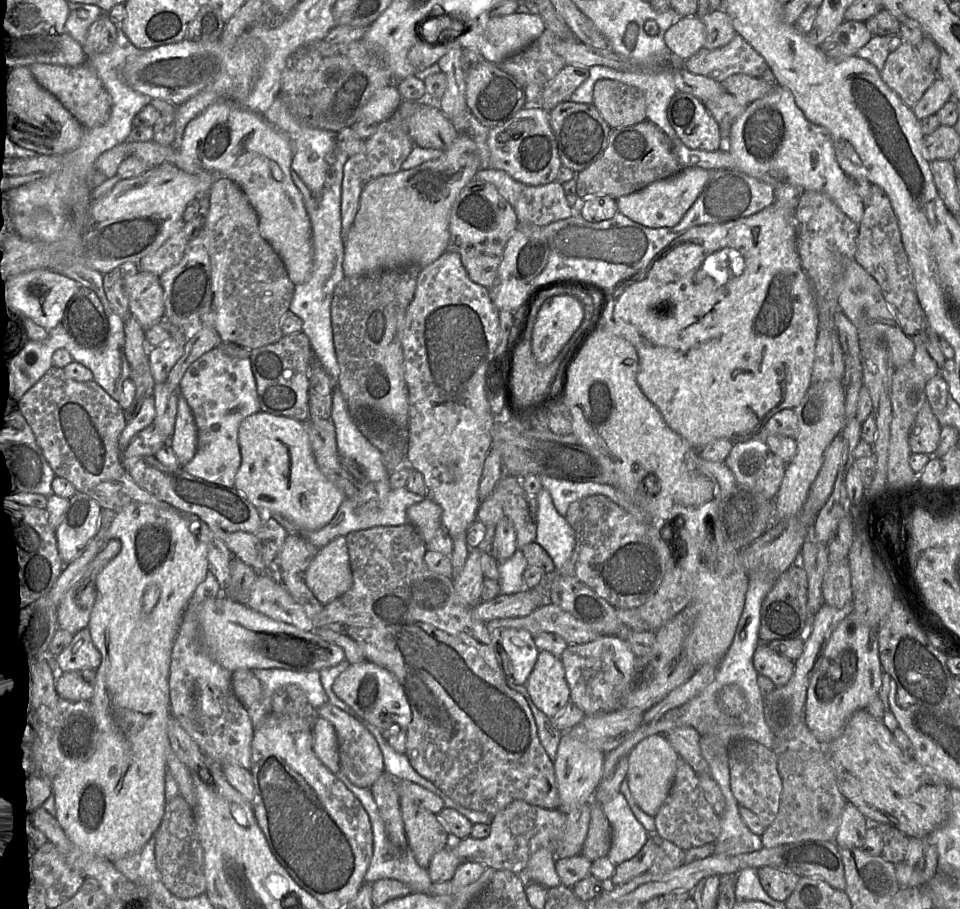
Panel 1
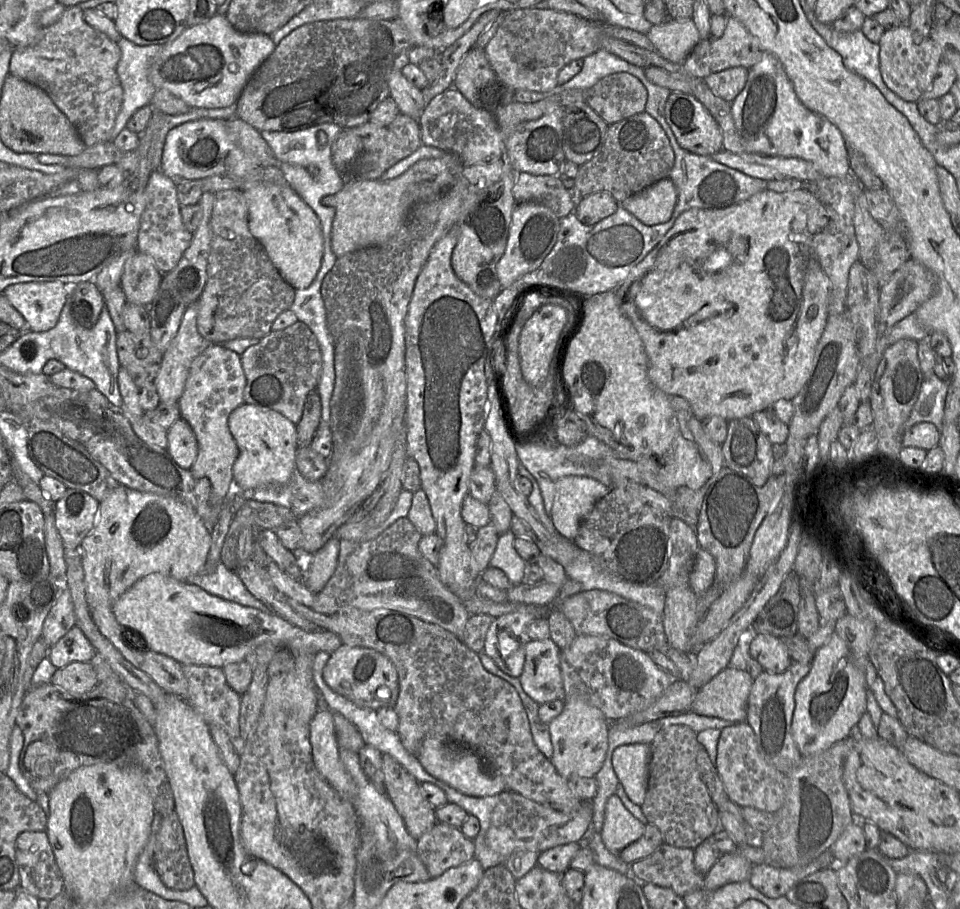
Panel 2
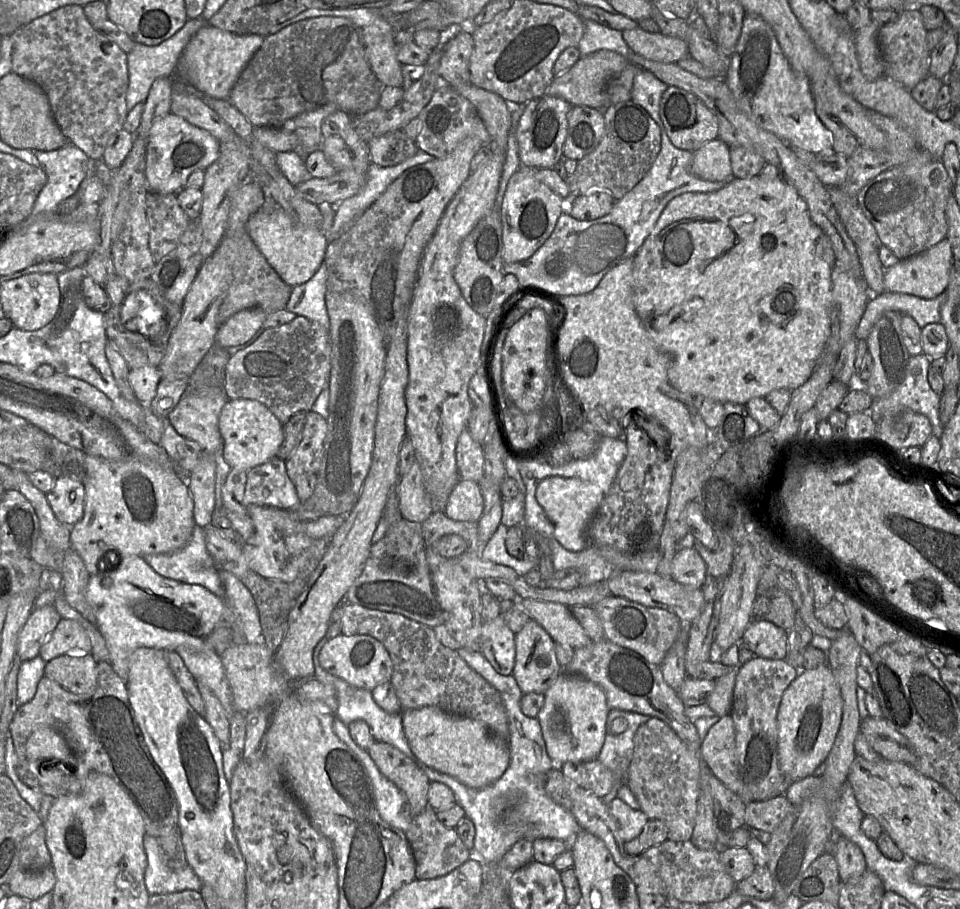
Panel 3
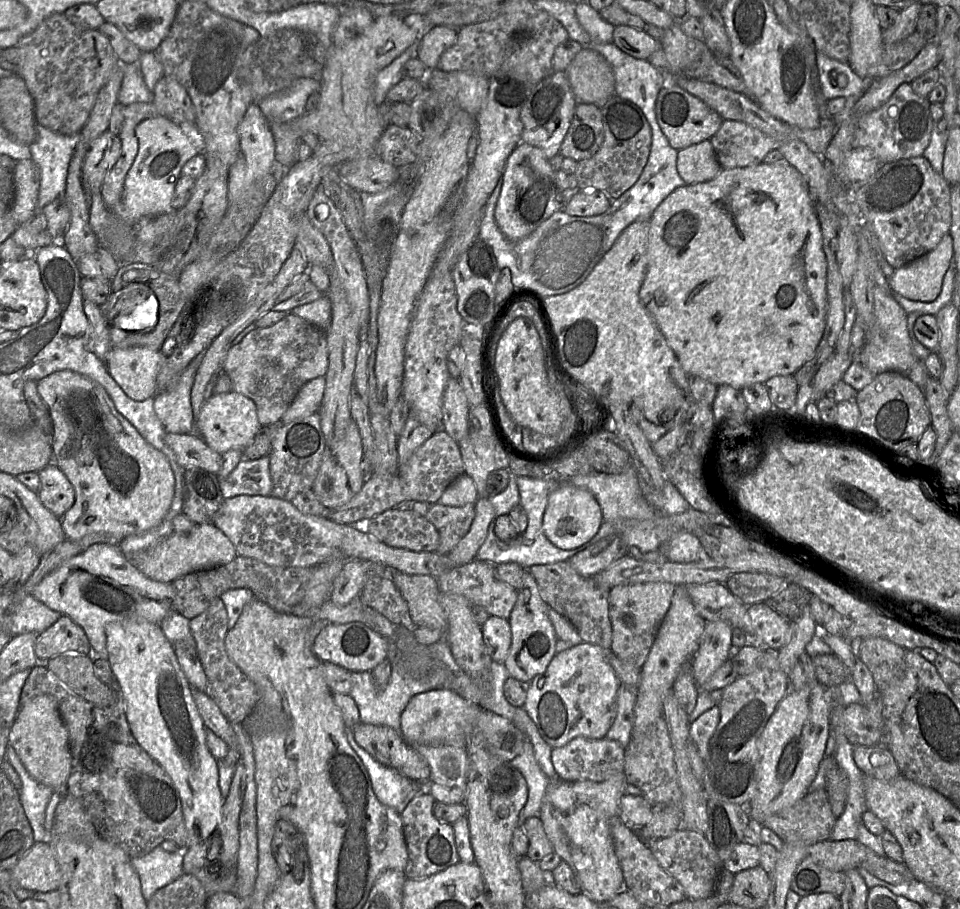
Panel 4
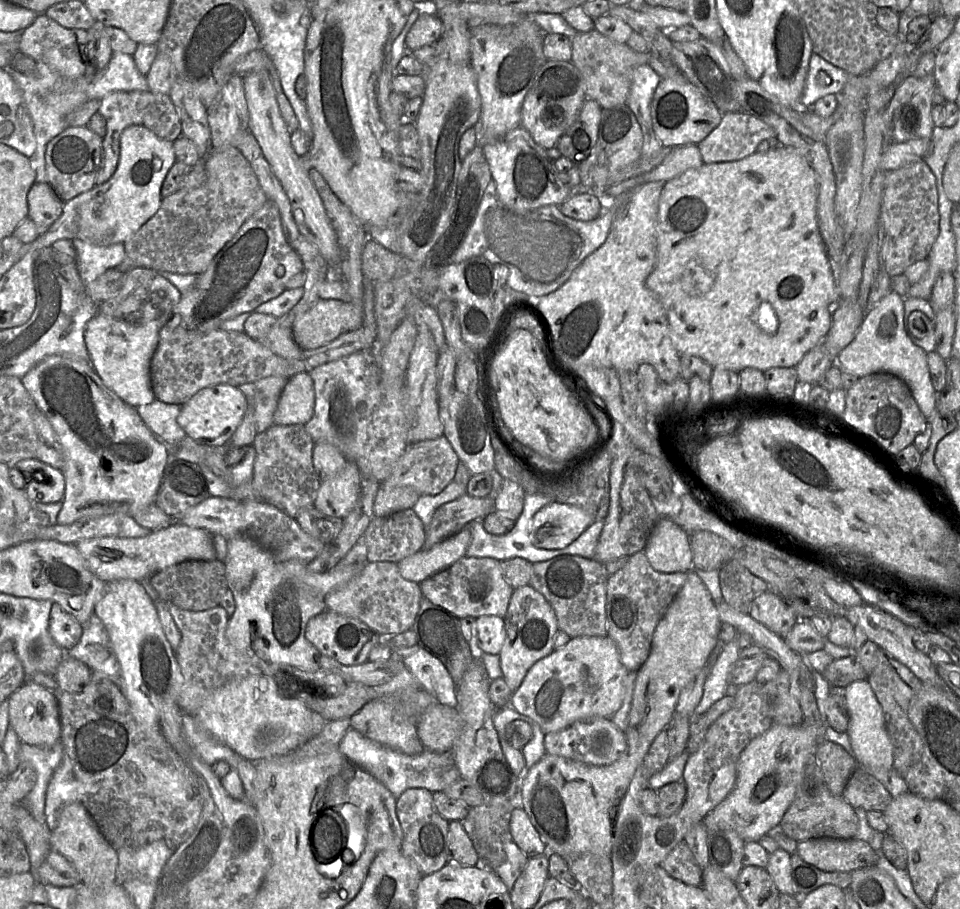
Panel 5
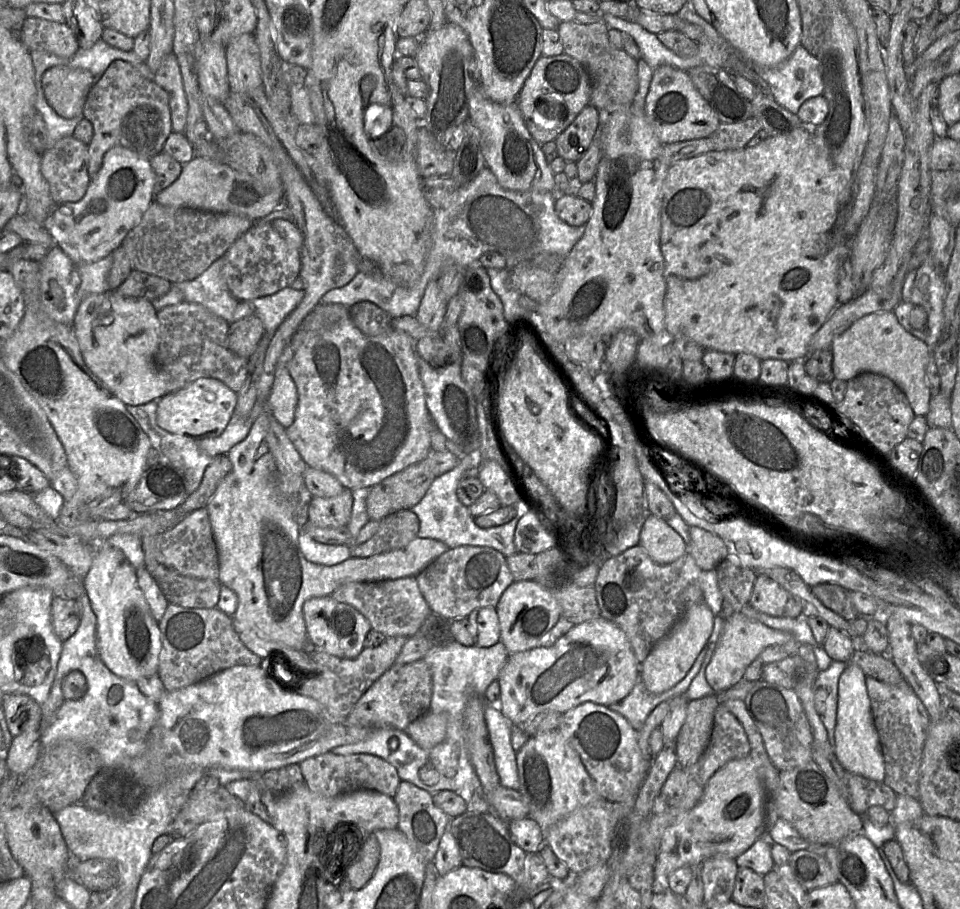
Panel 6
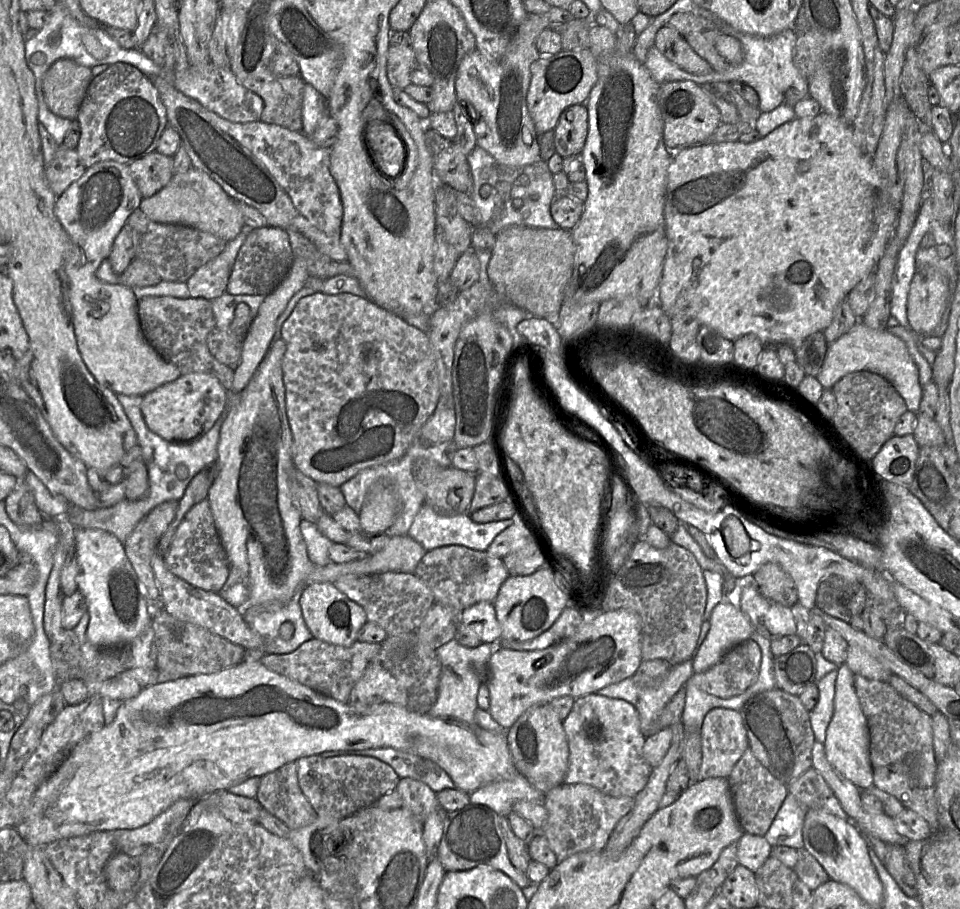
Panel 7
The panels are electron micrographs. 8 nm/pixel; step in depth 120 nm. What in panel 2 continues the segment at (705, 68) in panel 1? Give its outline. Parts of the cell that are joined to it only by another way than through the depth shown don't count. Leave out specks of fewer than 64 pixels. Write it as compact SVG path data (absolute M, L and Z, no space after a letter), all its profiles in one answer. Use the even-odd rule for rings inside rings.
M727 15L723 35L716 40L701 40L682 62L690 75L704 79L707 76L733 67L750 69L762 58L763 50L757 39L736 18Z

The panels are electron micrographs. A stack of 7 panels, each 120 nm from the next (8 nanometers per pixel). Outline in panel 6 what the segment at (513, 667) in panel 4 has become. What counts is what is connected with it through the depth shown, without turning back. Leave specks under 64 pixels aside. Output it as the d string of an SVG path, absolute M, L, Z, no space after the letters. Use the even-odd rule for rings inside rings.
M535 580L514 581L502 593L495 609L499 620L500 641L508 654L539 647L542 638L561 617L561 608L556 599Z

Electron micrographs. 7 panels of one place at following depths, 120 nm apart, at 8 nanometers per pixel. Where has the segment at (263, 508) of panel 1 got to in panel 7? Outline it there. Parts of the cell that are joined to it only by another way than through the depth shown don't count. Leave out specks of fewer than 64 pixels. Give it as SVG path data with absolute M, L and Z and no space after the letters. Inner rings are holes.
M205 373L181 374L176 380L142 396L141 411L150 431L170 442L193 443L205 435L229 407L229 392L219 380Z

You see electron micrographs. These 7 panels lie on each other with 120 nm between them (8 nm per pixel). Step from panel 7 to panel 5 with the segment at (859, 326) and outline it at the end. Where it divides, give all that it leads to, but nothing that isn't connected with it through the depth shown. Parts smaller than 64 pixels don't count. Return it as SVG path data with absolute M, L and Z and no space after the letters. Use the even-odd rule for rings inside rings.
M890 291L865 314L853 341L836 357L842 372L859 378L887 372L903 380L909 387L921 413L928 419L936 407L934 390L927 365L927 353L912 343L904 328L904 297Z

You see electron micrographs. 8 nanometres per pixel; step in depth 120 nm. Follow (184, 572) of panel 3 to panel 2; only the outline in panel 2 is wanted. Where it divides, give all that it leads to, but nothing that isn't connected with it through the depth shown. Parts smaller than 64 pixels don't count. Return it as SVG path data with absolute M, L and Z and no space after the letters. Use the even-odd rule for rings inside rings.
M221 561L214 571L203 571L191 576L186 583L198 586L224 600L255 608L264 613L272 613L270 608L245 588L236 572L229 570Z

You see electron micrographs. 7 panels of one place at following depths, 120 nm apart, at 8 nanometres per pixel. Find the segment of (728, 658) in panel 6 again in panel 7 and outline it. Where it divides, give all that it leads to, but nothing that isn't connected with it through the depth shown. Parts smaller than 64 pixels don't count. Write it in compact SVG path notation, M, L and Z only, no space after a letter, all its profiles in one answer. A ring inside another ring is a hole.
M737 591L726 593L726 599L717 604L709 619L710 630L693 658L694 673L702 673L716 665L734 646L752 637L753 625L737 606Z

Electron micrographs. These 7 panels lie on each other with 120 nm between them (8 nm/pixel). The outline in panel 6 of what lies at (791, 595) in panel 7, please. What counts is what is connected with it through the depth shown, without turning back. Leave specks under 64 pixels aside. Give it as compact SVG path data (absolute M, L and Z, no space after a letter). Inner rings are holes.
M758 574L749 604L771 616L796 618L802 613L800 603L779 583L765 574Z

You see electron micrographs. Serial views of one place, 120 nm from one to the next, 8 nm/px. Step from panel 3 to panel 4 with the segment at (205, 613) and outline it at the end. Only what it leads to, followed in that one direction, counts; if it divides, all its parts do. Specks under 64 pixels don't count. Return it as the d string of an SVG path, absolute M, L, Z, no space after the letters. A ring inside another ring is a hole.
M119 544L89 546L47 574L30 594L81 626L90 641L94 658L106 660L105 627L108 623L137 616L160 625L174 610L175 596L171 583L159 582L144 575L127 560Z

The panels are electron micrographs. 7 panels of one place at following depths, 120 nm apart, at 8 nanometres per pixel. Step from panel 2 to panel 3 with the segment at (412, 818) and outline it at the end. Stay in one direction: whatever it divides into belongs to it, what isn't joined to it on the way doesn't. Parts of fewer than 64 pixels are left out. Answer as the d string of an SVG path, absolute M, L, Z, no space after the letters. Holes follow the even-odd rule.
M374 741L367 752L379 771L405 794L412 818L429 806L431 781L411 758L393 745L381 741Z

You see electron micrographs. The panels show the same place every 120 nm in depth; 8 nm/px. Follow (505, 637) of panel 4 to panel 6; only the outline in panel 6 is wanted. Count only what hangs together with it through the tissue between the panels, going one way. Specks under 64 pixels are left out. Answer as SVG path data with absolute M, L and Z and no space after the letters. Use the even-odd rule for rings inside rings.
M495 608L474 609L467 618L475 638L475 646L490 647L500 641L499 620Z

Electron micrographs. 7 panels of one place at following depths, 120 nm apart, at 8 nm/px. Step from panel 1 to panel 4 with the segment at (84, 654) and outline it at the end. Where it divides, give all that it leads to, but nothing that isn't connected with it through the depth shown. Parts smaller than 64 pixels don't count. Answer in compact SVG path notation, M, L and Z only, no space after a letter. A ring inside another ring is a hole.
M66 615L41 634L38 634L35 653L40 662L61 654L88 654L92 652L90 641L75 621Z

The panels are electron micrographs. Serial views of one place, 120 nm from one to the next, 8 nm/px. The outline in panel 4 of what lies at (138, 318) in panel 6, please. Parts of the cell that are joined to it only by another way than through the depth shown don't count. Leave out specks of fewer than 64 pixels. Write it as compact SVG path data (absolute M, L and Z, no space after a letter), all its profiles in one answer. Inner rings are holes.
M113 347L106 357L105 365L112 378L131 399L143 401L156 395L160 351L146 347Z

